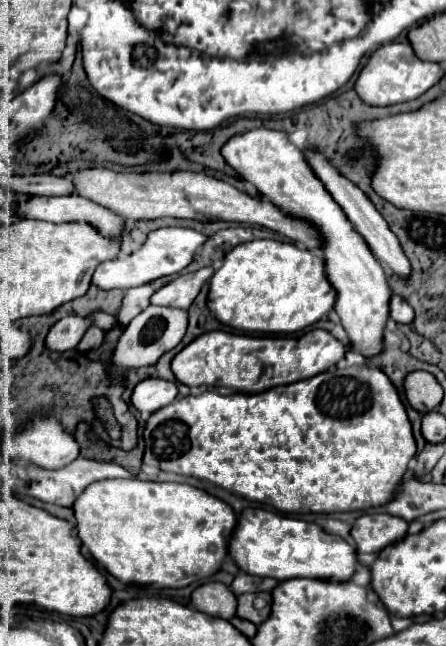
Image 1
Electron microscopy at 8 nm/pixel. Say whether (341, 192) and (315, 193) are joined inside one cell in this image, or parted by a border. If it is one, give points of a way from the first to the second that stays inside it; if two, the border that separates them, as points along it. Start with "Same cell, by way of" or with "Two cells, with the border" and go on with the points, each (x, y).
Two cells, with the border (305, 155), (313, 174), (316, 174), (316, 177), (324, 184), (326, 191), (330, 193), (332, 199), (344, 211), (348, 221), (352, 223), (355, 230)

